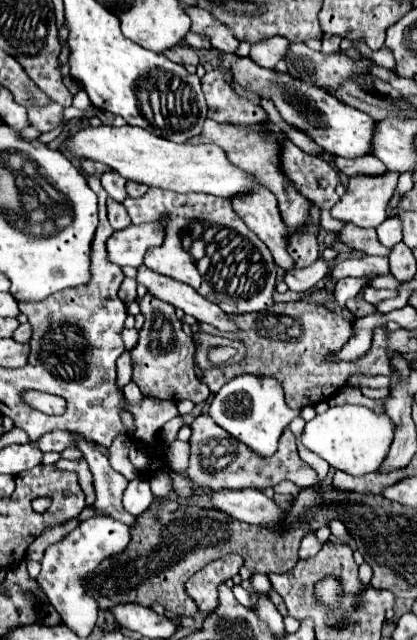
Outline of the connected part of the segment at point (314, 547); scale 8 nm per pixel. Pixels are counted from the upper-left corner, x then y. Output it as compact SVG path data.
M308 532L308 534L302 538L302 544L300 544L298 556L300 556L302 560L304 560L304 558L310 558L310 556L314 556L322 546L324 546L324 542L320 542L320 540L316 538L314 532Z

